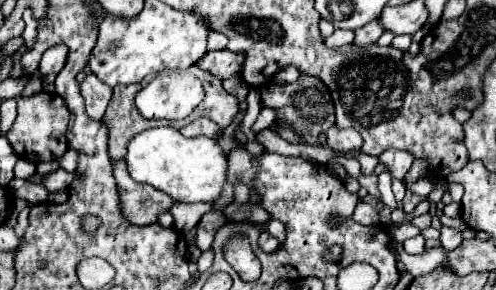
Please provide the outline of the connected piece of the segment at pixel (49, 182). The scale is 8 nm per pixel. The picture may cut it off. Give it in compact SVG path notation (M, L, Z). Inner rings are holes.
M58 169L58 171L50 173L50 175L46 175L44 187L46 187L50 193L54 193L54 191L60 191L60 189L66 189L74 179L76 179L76 171L74 171L74 173L68 173L68 171L64 171L64 169Z

